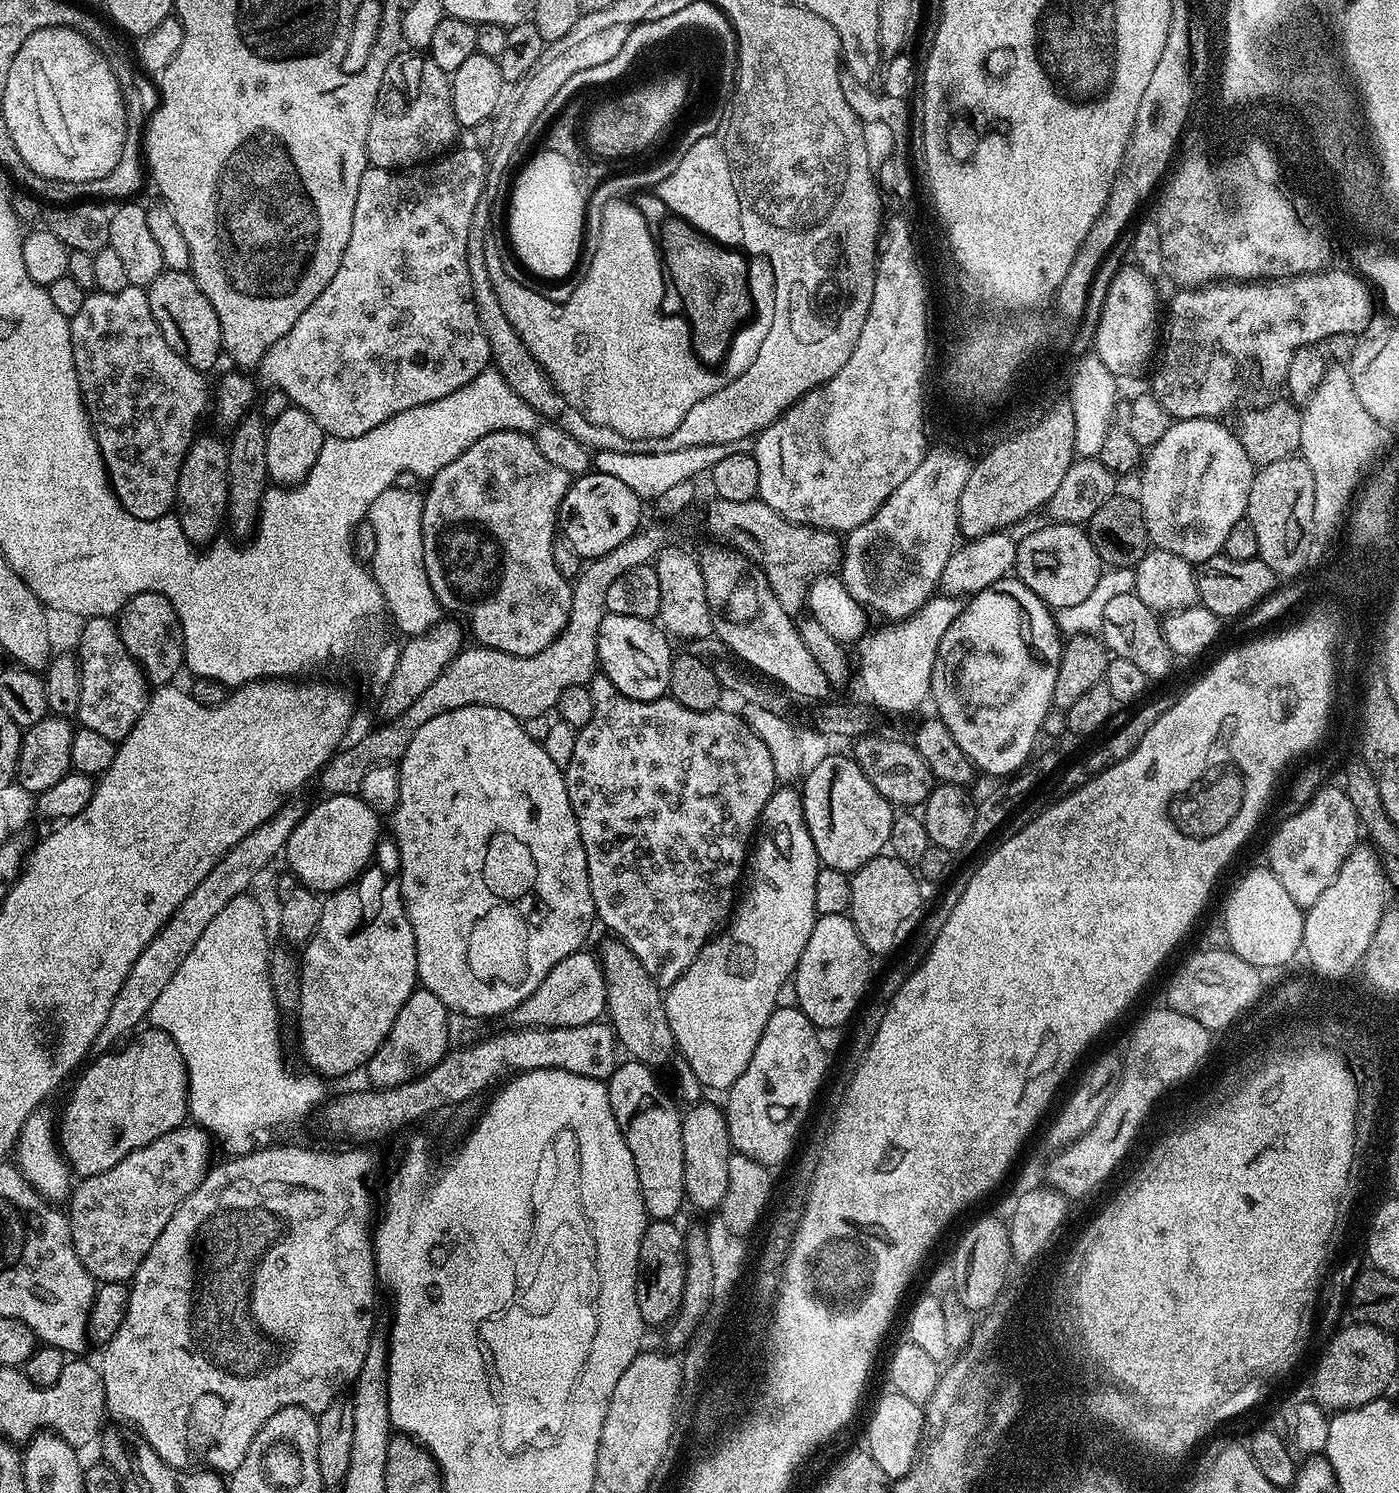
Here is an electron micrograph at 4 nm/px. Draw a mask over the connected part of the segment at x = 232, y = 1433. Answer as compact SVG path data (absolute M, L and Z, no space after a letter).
M288 1144L285 1148L277 1146L261 1146L255 1152L247 1152L245 1156L234 1156L225 1159L225 1164L209 1167L207 1174L202 1178L202 1182L180 1203L178 1210L166 1222L166 1230L158 1234L154 1246L146 1254L146 1258L138 1266L136 1275L130 1281L128 1289L128 1309L126 1318L122 1318L122 1326L118 1326L118 1334L110 1338L108 1344L103 1345L104 1361L99 1361L98 1367L100 1376L104 1379L104 1389L106 1390L106 1402L108 1403L106 1412L124 1426L131 1426L143 1438L147 1444L158 1453L165 1462L175 1468L185 1470L211 1470L217 1474L231 1474L242 1466L242 1458L246 1458L246 1450L250 1448L250 1442L254 1442L254 1434L258 1434L260 1427L265 1424L270 1417L283 1408L304 1408L307 1412L319 1414L325 1412L329 1406L337 1399L336 1391L339 1388L347 1389L353 1380L358 1378L362 1370L362 1362L366 1362L366 1350L370 1346L374 1329L372 1329L372 1311L376 1308L376 1253L372 1250L374 1239L374 1215L372 1216L372 1196L368 1193L368 1175L372 1172L372 1156L368 1152L363 1152L363 1147L356 1146L353 1152L319 1152L316 1148L295 1148Z

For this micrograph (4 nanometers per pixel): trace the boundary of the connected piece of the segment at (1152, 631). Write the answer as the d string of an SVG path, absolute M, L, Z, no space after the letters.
M1134 591L1117 594L1106 605L1106 614L1102 614L1099 635L1112 656L1130 658L1130 662L1134 662L1134 666L1138 666L1138 670L1142 670L1142 674L1150 678L1164 676L1172 668L1174 657L1168 649L1161 621L1157 613L1149 609Z

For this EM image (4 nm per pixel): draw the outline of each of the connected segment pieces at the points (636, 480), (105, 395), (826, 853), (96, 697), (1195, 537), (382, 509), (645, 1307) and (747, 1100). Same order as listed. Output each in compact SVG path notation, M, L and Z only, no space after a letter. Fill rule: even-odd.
M751 439L739 440L738 442L726 442L725 444L705 444L704 446L686 446L684 449L670 450L668 452L611 452L600 450L594 456L595 471L602 474L610 474L610 478L618 478L641 501L656 502L660 495L665 494L670 486L687 479L696 480L700 475L705 475L706 465L711 466L722 461L727 455L751 453L754 444ZM704 460L706 462L704 468Z
M129 286L117 292L93 291L85 295L82 302L82 310L78 314L70 317L72 326L72 349L74 350L74 366L78 374L80 392L84 396L84 408L88 412L88 418L92 422L92 432L96 435L96 441L100 447L100 453L104 459L104 464L108 468L112 493L120 500L123 506L134 518L139 520L159 520L163 521L167 512L173 511L176 502L176 487L178 486L178 474L182 470L184 456L188 453L189 446L192 445L194 437L197 435L196 423L200 420L200 415L204 412L204 407L210 404L210 384L206 379L205 373L199 372L194 366L190 366L177 354L162 338L162 330L158 330L158 322L154 322L154 314L150 314L150 302L148 301L147 291L140 286Z
M851 755L824 756L803 777L804 821L821 865L854 873L889 847L894 805L862 774Z
M94 616L85 619L83 624L78 651L82 682L78 720L83 727L119 742L130 734L134 722L138 722L142 710L148 705L150 685L144 678L144 671L126 650L119 627L109 617Z
M1219 419L1178 420L1170 430L1158 438L1153 448L1147 449L1139 469L1140 509L1146 522L1148 539L1155 547L1178 554L1193 566L1221 555L1226 538L1235 524L1245 519L1250 498L1250 486L1256 476L1251 458L1238 442L1235 431Z
M387 488L371 503L367 521L374 530L375 552L370 561L371 574L382 590L390 620L404 636L426 634L442 620L442 609L426 574L422 546L423 495L408 488Z
M652 1220L642 1234L642 1246L638 1250L638 1310L645 1325L667 1325L680 1311L682 1290L686 1280L686 1262L684 1261L683 1231L675 1228L672 1220Z
M777 1006L770 1014L770 1018L766 1022L766 1030L762 1034L762 1038L758 1038L758 1046L754 1050L754 1058L750 1058L750 1062L746 1066L746 1070L742 1070L742 1074L738 1078L738 1082L734 1082L732 1087L727 1089L728 1108L726 1107L726 1119L728 1121L728 1137L732 1140L732 1147L739 1155L754 1158L759 1164L765 1166L773 1166L772 1164L780 1164L788 1155L793 1155L796 1144L796 1131L804 1124L804 1119L808 1116L808 1111L812 1108L812 1103L816 1100L816 1091L820 1088L820 1083L824 1080L824 1071L828 1068L828 1060L824 1057L826 1048L819 1042L819 1031L816 1025L810 1022L810 1018L806 1018L806 1014L801 1008L781 1008Z

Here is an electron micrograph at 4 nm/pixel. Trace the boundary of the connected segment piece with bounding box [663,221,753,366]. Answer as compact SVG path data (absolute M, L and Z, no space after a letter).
M676 221L666 225L663 234L667 266L672 268L676 284L683 292L685 304L692 315L696 356L707 366L719 365L740 328L739 324L752 308L749 261L744 261L745 253L740 250L720 252L713 243L706 242L705 238Z

